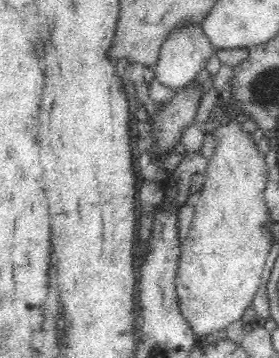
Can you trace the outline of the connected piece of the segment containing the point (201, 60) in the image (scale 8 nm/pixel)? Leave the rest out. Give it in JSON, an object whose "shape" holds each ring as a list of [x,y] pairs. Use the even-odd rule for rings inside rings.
{"shape":[[[191,22],[185,27],[175,27],[162,43],[158,60],[153,67],[155,78],[170,89],[187,85],[205,68],[213,54],[214,47],[209,38],[203,33],[202,24]]]}

